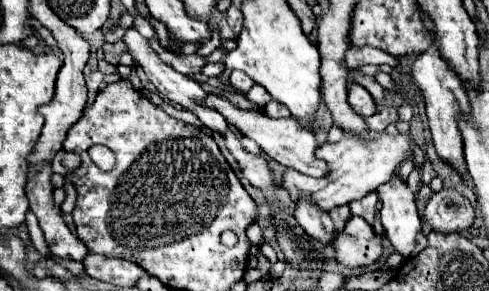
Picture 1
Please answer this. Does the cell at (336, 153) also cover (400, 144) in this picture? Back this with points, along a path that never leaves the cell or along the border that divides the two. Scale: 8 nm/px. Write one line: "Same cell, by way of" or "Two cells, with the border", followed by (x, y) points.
Same cell, by way of (338, 151)

